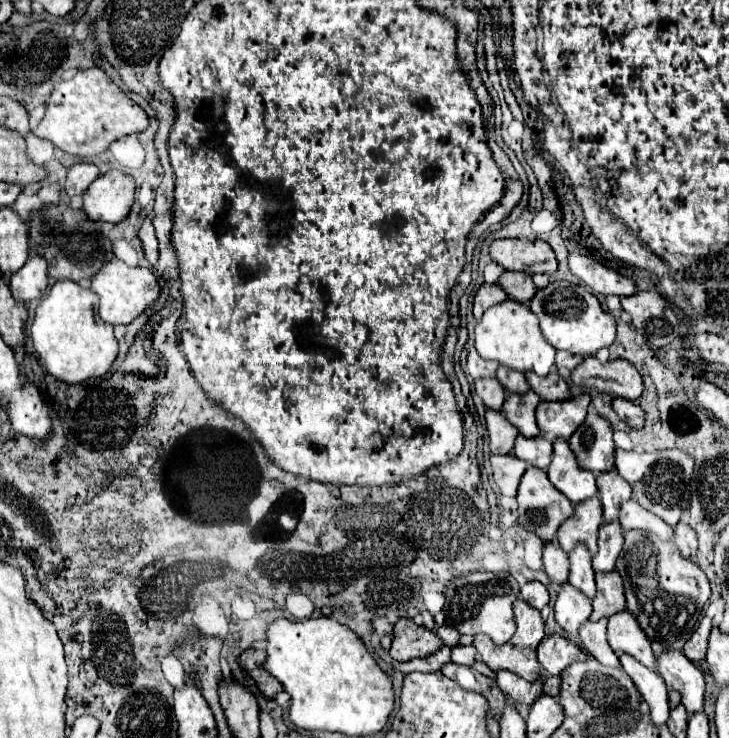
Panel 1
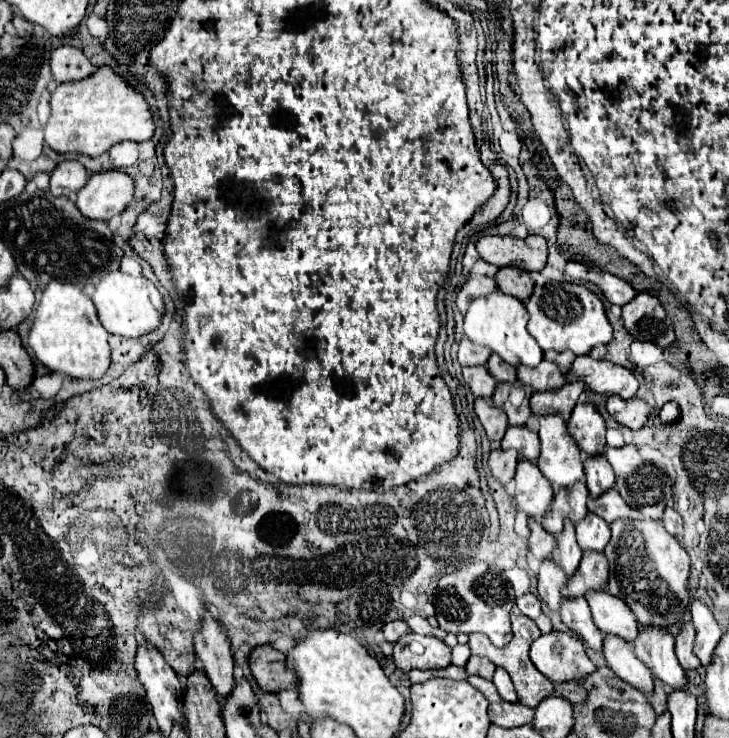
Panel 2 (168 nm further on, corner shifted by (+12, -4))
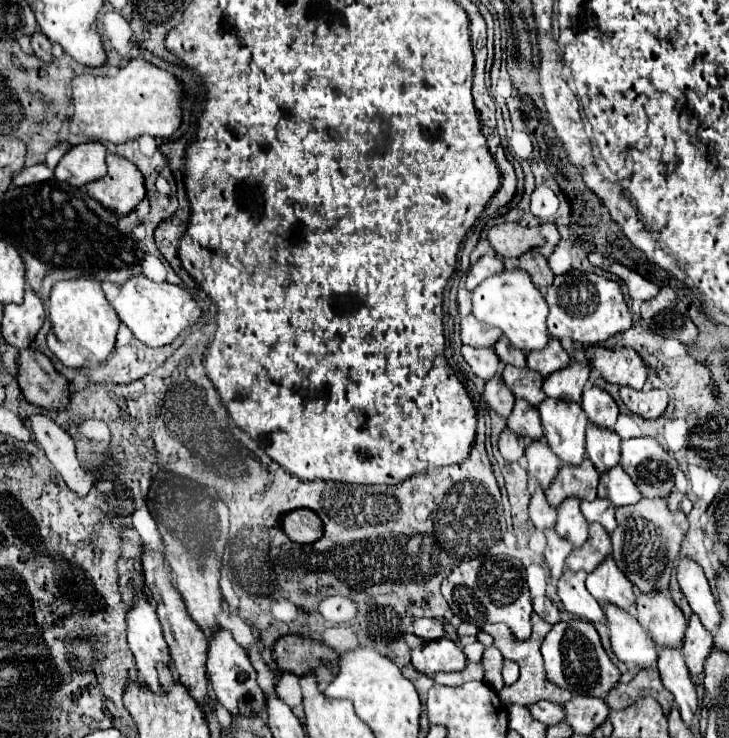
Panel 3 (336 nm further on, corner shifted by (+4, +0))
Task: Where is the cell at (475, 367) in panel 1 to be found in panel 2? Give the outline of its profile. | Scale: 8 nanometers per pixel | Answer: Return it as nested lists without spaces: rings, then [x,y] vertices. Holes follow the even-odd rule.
[[[462,338],[460,342],[460,350],[458,350],[458,362],[460,366],[486,366],[488,358],[490,358],[490,350],[488,348],[480,348],[480,346],[474,346],[470,340]]]

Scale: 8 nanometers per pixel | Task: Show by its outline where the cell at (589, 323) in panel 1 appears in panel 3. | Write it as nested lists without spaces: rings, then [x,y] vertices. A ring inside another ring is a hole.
[[[570,270],[562,276],[554,278],[554,284],[548,288],[546,294],[546,302],[550,306],[550,314],[548,314],[548,332],[556,338],[572,338],[574,342],[580,344],[588,344],[588,346],[598,346],[604,344],[610,336],[624,332],[632,326],[632,312],[624,300],[622,288],[616,280],[594,274],[594,272],[582,272],[582,270]]]

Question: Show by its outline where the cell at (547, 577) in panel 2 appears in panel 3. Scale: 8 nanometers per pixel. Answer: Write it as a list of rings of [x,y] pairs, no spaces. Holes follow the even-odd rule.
[[[550,528],[544,534],[546,534],[546,540],[548,540],[546,550],[544,550],[544,558],[548,562],[552,576],[560,578],[562,570],[564,570],[564,560],[572,552],[572,544],[568,544],[568,540],[562,540],[562,536],[558,536],[558,532],[554,528]]]

